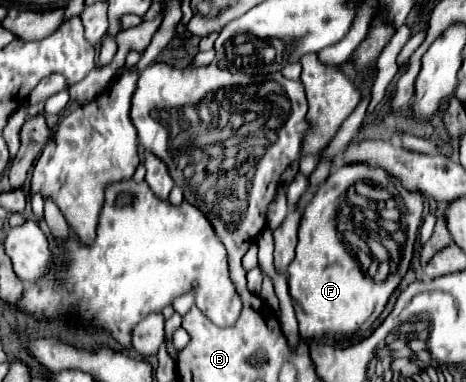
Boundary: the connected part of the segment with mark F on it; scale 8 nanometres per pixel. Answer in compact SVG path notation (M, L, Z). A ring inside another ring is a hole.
M348 163L348 165L342 165L338 171L330 173L328 179L314 193L310 203L304 207L302 221L298 227L296 257L288 265L288 271L286 271L288 273L288 293L290 293L292 303L294 303L294 311L296 311L298 323L300 323L302 338L321 339L327 335L327 337L336 339L336 335L338 337L340 335L351 337L360 331L360 327L365 326L365 330L368 330L380 317L390 295L396 291L396 287L400 285L402 277L408 271L410 259L412 259L410 251L414 251L416 233L422 225L424 201L420 195L412 195L410 191L408 193L402 191L404 193L402 201L406 205L406 215L402 221L406 225L408 241L406 241L404 257L398 265L398 271L388 275L386 281L376 283L372 277L364 275L360 271L360 265L356 265L356 261L352 261L352 255L341 241L336 229L336 209L338 209L340 195L344 195L346 189L350 185L354 185L354 181L360 181L364 177L372 179L374 183L378 183L378 179L386 177L392 193L396 193L396 189L404 189L396 177L388 175L380 167L370 167L366 163ZM412 207L416 207L416 209L412 209Z

